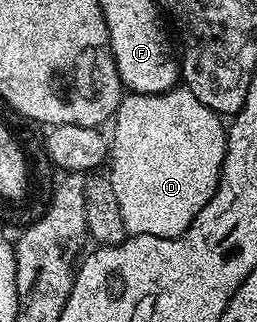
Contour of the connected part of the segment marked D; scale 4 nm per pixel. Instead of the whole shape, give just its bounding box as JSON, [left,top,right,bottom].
[110,85,228,239]

